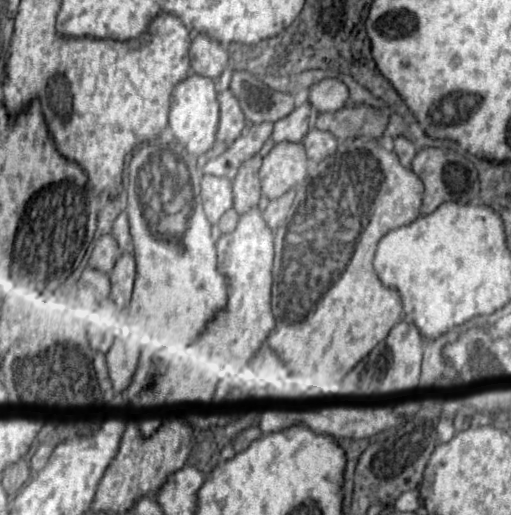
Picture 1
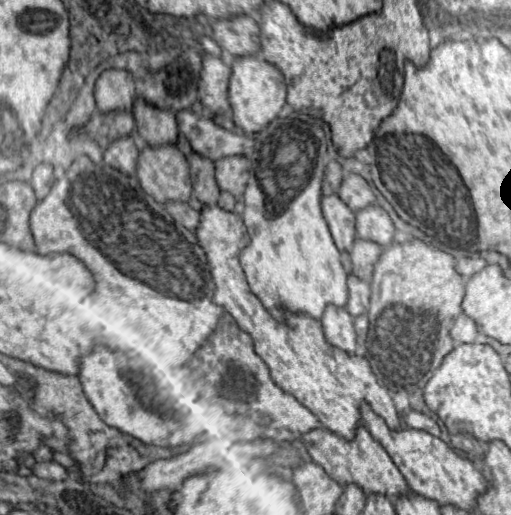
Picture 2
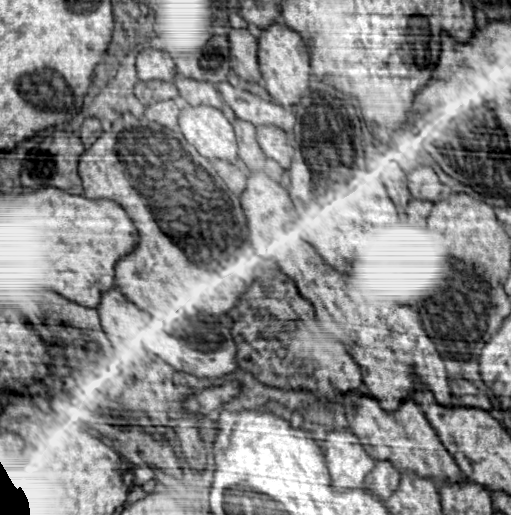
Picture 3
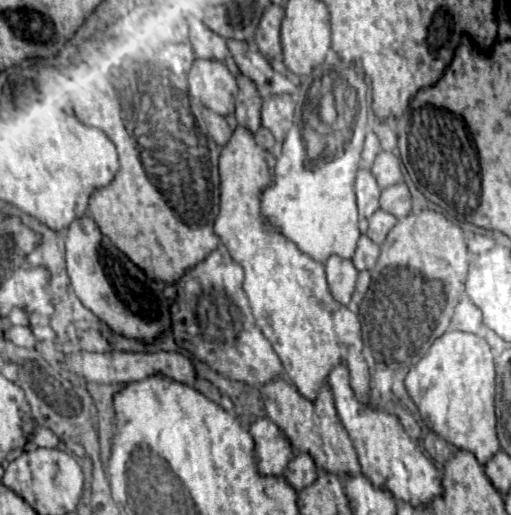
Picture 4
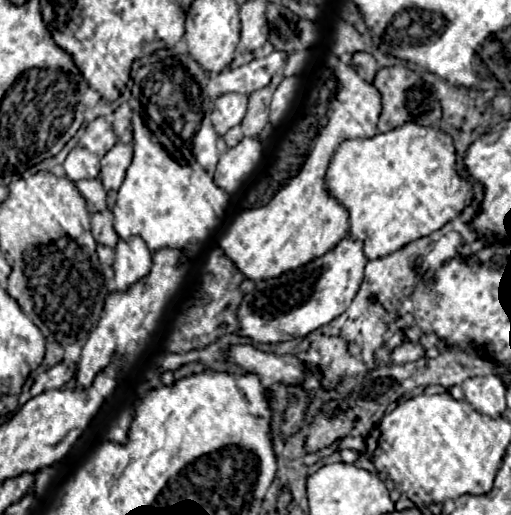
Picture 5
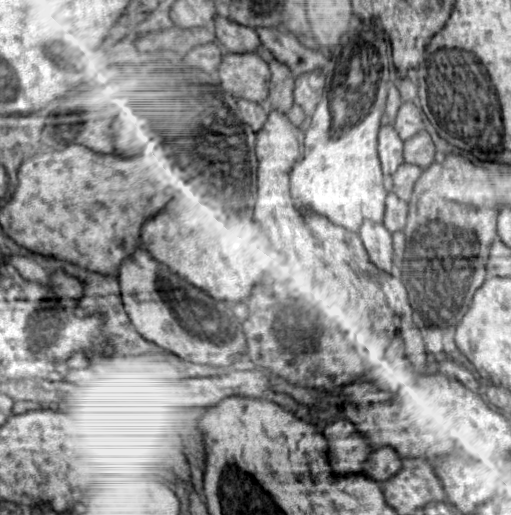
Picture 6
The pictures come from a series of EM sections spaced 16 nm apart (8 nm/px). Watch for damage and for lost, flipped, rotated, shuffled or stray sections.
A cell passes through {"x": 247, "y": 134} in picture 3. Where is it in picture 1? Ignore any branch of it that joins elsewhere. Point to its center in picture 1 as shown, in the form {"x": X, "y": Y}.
{"x": 246, "y": 191}

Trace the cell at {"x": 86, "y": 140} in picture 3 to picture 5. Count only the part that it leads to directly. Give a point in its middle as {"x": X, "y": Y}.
{"x": 363, "y": 64}

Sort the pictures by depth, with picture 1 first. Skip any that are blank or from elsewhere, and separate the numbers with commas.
1, 4, 6, 2, 5, 3

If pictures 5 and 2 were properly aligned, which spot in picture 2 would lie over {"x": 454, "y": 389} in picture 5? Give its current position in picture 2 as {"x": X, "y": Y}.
{"x": 4, "y": 506}

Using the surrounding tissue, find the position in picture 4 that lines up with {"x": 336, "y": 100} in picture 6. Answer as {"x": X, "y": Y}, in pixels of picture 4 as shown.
{"x": 307, "y": 132}

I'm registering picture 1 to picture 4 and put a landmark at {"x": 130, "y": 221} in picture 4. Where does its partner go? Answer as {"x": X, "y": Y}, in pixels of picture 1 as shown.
{"x": 358, "y": 323}

